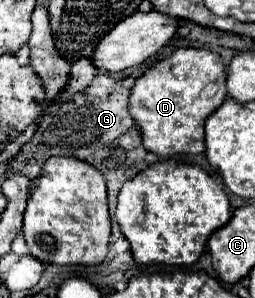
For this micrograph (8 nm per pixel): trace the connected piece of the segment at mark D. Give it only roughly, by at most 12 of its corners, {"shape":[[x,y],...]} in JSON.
{"shape":[[178,48],[135,80],[156,156],[202,154],[226,100],[216,52]]}

